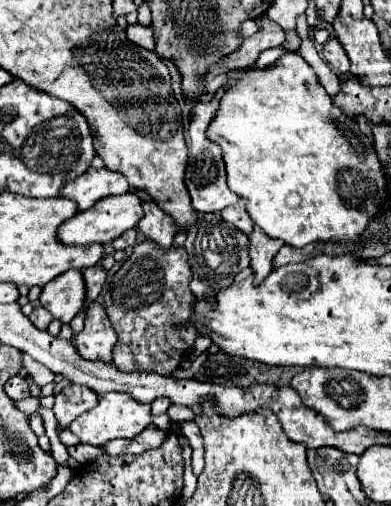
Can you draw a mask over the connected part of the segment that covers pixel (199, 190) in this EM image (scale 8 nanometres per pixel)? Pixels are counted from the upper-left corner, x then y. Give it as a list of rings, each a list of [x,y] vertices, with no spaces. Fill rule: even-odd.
[[[221,87],[212,102],[208,102],[208,104],[198,102],[192,108],[192,122],[188,128],[188,134],[190,134],[188,168],[186,168],[184,180],[186,180],[186,188],[190,192],[190,200],[192,200],[192,206],[196,212],[220,212],[222,208],[238,202],[238,196],[226,184],[226,170],[224,170],[224,162],[222,162],[222,154],[220,154],[218,144],[206,140],[206,136],[204,136],[210,120],[214,118],[214,112],[218,110],[218,100],[221,100],[223,94],[224,87]]]

